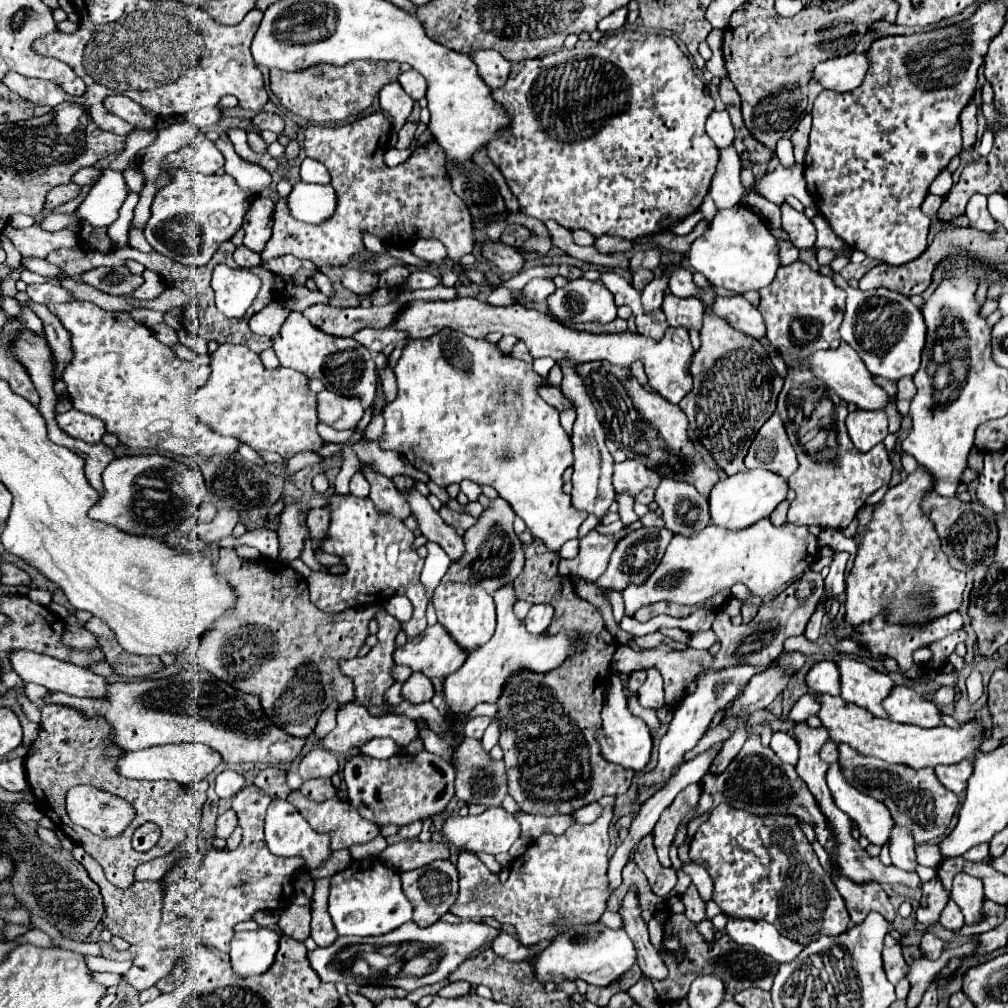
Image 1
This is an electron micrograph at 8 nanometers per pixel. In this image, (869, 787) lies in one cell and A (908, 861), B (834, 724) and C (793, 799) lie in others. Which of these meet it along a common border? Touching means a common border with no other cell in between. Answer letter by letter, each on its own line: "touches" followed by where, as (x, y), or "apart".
A: touches (909, 830)
B: touches (883, 759)
C: apart

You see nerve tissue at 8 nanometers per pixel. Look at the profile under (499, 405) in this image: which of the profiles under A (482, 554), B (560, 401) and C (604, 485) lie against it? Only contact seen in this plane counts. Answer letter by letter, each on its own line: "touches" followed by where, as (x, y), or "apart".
A: touches (508, 504)
B: touches (545, 400)
C: touches (572, 450)

